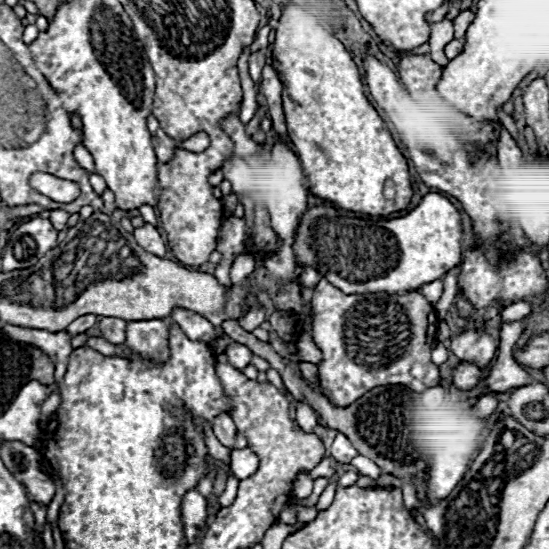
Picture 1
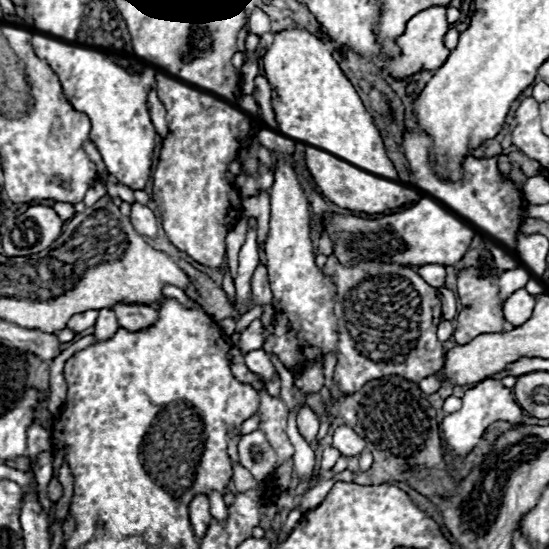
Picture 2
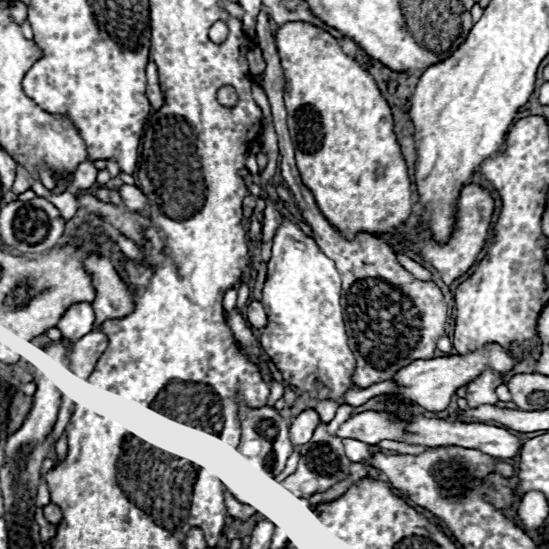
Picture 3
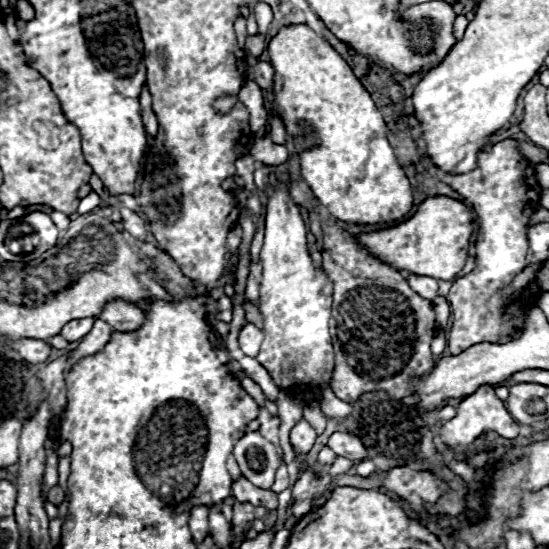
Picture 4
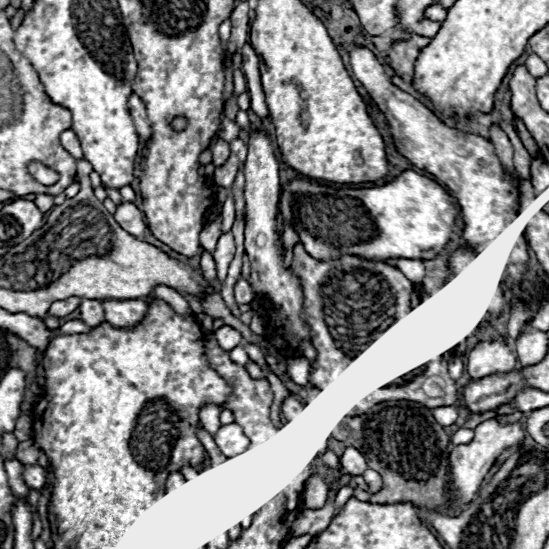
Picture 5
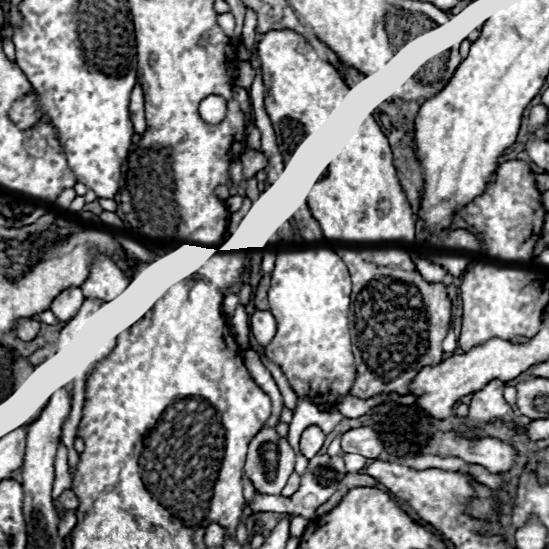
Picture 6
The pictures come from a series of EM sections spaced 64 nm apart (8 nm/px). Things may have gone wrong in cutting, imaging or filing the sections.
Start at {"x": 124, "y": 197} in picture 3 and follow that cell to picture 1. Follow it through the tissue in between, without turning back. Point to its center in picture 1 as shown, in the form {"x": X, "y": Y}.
{"x": 148, "y": 237}

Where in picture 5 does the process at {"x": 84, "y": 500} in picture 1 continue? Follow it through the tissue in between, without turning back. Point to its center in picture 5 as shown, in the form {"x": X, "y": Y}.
{"x": 119, "y": 417}

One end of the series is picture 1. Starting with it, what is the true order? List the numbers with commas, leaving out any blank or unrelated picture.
1, 5, 2, 4, 6, 3

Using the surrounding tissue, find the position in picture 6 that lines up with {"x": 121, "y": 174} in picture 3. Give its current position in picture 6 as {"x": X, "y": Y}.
{"x": 98, "y": 194}

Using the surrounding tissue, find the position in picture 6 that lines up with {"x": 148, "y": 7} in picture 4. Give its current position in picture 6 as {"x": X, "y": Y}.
{"x": 141, "y": 13}

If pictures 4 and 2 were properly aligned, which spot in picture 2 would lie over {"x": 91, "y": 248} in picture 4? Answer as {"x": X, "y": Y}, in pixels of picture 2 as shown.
{"x": 96, "y": 239}

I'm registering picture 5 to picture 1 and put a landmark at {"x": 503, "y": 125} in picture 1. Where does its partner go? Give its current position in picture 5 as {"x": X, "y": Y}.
{"x": 493, "y": 114}

